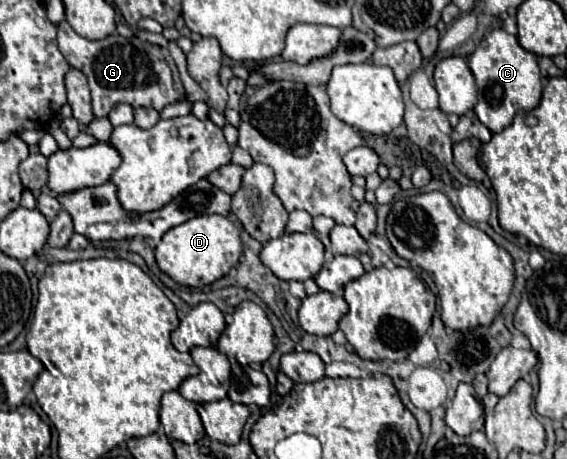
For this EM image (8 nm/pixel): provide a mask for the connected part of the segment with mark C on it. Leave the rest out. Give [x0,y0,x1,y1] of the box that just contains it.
[469,30,543,132]

